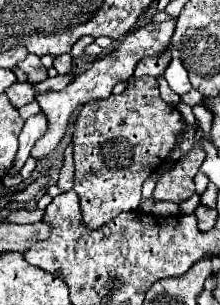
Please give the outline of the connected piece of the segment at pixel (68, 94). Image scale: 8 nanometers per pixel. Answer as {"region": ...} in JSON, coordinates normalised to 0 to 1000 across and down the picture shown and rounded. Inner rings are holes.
{"region":[[[791,62],[745,69],[745,75],[673,75],[673,82],[655,82],[655,89],[618,95],[618,102],[600,102],[600,108],[582,108],[509,174],[473,180],[473,193],[427,200],[427,213],[418,213],[391,239],[355,246],[355,252],[345,252],[318,279],[300,279],[282,298],[173,311],[173,344],[182,344],[191,370],[200,370],[209,390],[218,390],[218,430],[200,436],[200,449],[182,449],[182,456],[164,462],[164,475],[155,475],[155,489],[145,489],[136,508],[145,508],[164,528],[182,528],[182,521],[200,521],[218,502],[236,502],[236,495],[264,482],[264,469],[282,462],[282,449],[291,449],[291,430],[300,430],[300,410],[309,410],[309,390],[318,390],[327,364],[336,364],[355,344],[382,344],[382,338],[400,338],[400,331],[436,331],[436,325],[500,318],[509,285],[518,285],[536,266],[582,266],[582,259],[600,252],[609,220],[618,220],[618,207],[627,207],[636,193],[655,193],[655,187],[673,187],[673,180],[727,180],[727,174],[773,148],[791,89],[800,89],[800,69],[791,69]]]}

